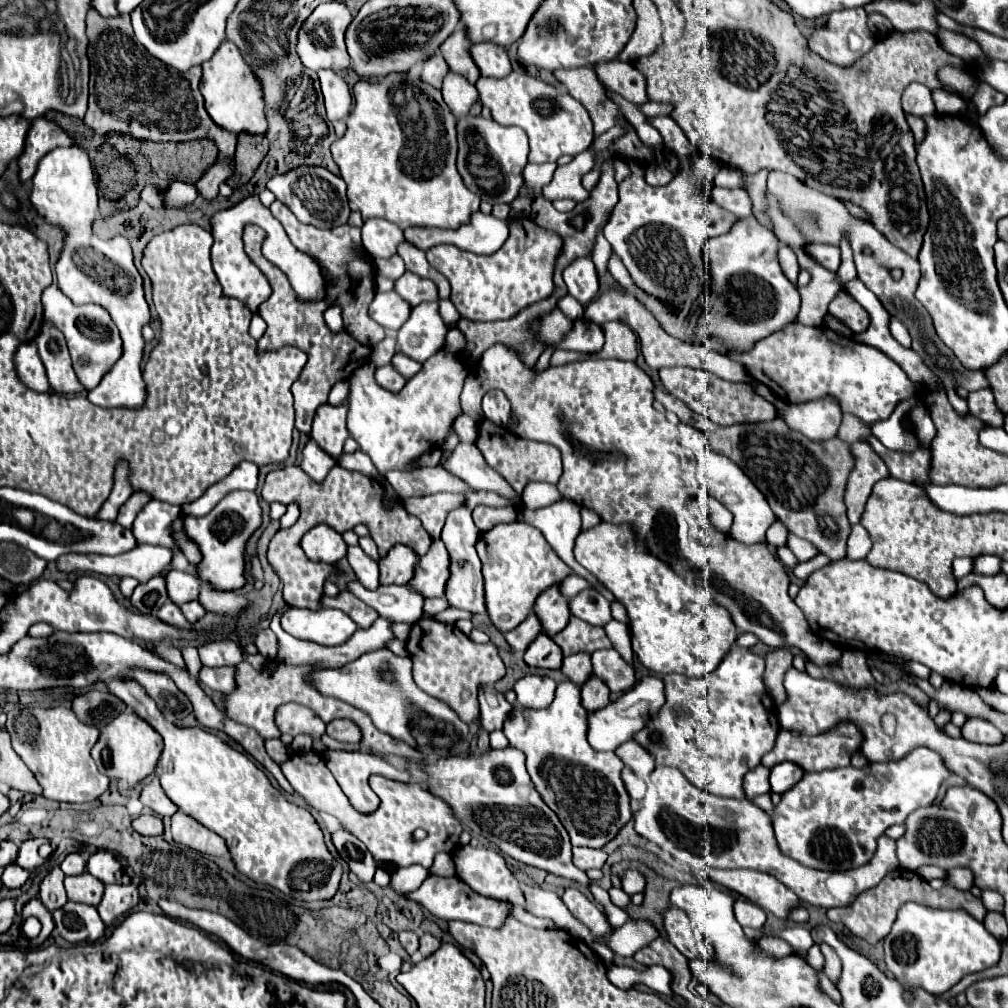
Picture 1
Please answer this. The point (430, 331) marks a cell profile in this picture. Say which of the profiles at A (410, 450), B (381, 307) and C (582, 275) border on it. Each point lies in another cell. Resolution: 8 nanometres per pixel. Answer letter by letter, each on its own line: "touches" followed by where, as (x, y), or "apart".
A: touches (440, 349)
B: touches (404, 321)
C: apart

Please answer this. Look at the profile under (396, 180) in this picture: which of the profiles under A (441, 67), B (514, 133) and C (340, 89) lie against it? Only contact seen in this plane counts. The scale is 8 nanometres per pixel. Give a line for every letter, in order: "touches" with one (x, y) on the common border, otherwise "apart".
A: touches (425, 83)
B: touches (458, 169)
C: touches (351, 98)

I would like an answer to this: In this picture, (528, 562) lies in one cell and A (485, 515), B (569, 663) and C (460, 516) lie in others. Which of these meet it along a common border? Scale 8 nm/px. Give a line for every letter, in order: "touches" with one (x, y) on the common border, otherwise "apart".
A: touches (498, 524)
B: apart
C: touches (481, 572)

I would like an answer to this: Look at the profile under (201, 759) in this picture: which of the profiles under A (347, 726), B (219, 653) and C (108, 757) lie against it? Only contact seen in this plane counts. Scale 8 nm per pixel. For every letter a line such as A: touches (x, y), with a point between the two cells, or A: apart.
A: apart
B: apart
C: touches (154, 730)

